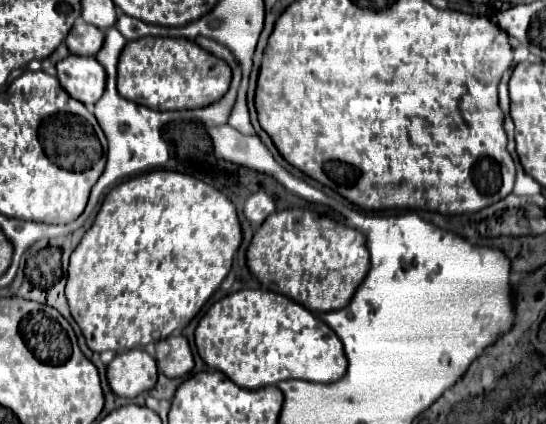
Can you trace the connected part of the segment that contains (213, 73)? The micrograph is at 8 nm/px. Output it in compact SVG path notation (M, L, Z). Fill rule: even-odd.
M142 37L128 41L118 59L118 93L154 111L198 109L218 101L230 85L230 67L188 39Z

